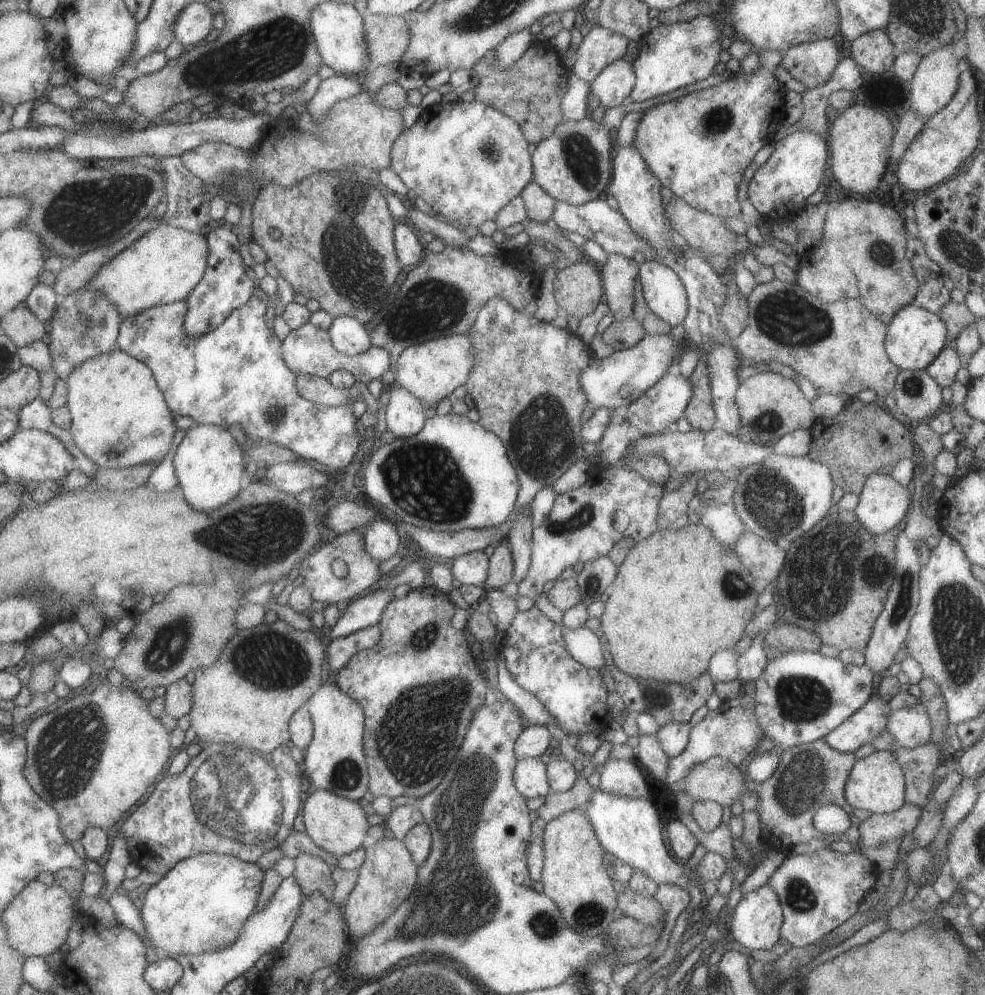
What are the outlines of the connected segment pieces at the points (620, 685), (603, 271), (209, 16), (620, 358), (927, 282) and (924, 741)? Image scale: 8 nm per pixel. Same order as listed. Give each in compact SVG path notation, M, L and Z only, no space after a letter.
M607 647L603 648L603 658L605 670L614 679L615 692L622 698L627 713L638 714L645 712L650 714L659 727L667 723L689 722L693 712L700 706L703 706L707 698L714 692L714 682L712 681L712 676L707 671L703 671L697 678L689 679L682 685L653 679L638 679L622 673L614 665Z
M608 254L607 262L599 271L602 276L603 298L614 320L631 317L638 264L624 256Z
M205 3L184 6L173 25L174 40L181 42L184 48L202 42L211 32L213 15Z
M644 333L637 344L613 351L603 359L594 358L590 365L578 375L578 386L581 387L582 393L585 393L586 402L593 403L596 408L612 410L617 407L626 407L653 386L668 370L671 370L670 362L682 345L683 342L673 340L670 333Z
M917 237L907 238L904 257L911 263L918 282L915 306L938 313L950 301L950 292L943 285L940 266L927 256L922 240Z
M921 703L909 708L895 709L886 720L886 731L897 745L910 749L927 745L932 738L932 726Z

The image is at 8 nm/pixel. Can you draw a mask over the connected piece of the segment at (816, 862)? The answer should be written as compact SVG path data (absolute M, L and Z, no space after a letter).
M827 848L785 857L767 880L782 910L780 937L792 947L807 947L831 933L857 913L857 906L874 890L878 872L872 862L855 851L840 853Z

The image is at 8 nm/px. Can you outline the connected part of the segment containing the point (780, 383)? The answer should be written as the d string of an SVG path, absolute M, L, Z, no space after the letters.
M768 371L755 373L738 384L734 394L740 418L743 440L773 444L784 434L797 429L809 429L816 416L810 402L801 393L797 383L782 374Z

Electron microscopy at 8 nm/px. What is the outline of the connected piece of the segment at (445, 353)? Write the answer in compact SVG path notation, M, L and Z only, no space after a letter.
M468 334L439 337L404 348L396 358L396 374L391 382L403 387L422 404L432 406L447 397L457 386L464 385L471 367L472 346Z

